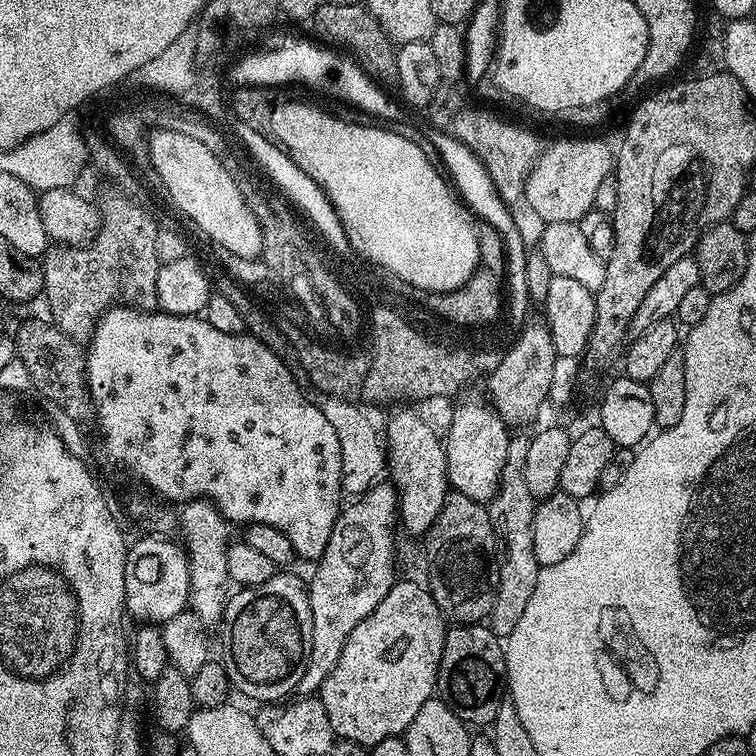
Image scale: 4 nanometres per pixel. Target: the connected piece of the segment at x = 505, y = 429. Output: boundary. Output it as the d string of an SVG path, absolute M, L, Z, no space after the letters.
M468 400L458 405L452 412L448 436L444 440L451 491L466 494L466 498L474 498L482 505L491 502L500 488L500 471L502 466L506 466L506 450L510 439L509 425L485 404L480 400Z

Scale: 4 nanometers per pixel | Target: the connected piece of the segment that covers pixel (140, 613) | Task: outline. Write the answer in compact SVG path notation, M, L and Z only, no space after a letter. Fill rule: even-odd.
M148 534L145 540L131 541L124 567L124 607L129 617L144 624L163 626L174 614L188 608L190 572L184 549L179 543L171 544L171 539Z

